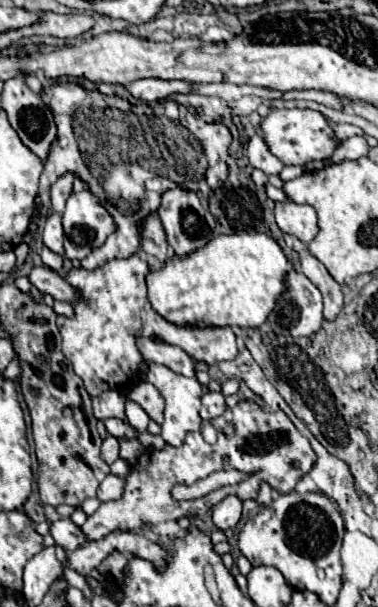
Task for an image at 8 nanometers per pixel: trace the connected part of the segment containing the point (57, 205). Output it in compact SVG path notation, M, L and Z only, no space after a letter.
M66 173L66 175L62 175L62 177L50 187L50 201L52 201L52 209L54 209L56 213L62 213L62 211L64 211L66 199L72 195L72 181L74 181L74 175Z

